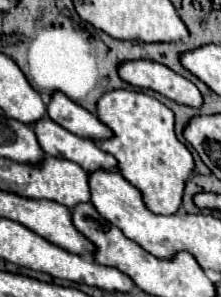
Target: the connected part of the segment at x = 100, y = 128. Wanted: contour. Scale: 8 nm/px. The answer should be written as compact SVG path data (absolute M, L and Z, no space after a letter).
M59 91L51 95L51 101L47 105L47 115L57 125L65 127L67 131L73 131L75 135L81 135L93 141L111 137L111 131L91 111L83 109L81 105L71 101L67 95L61 95Z

